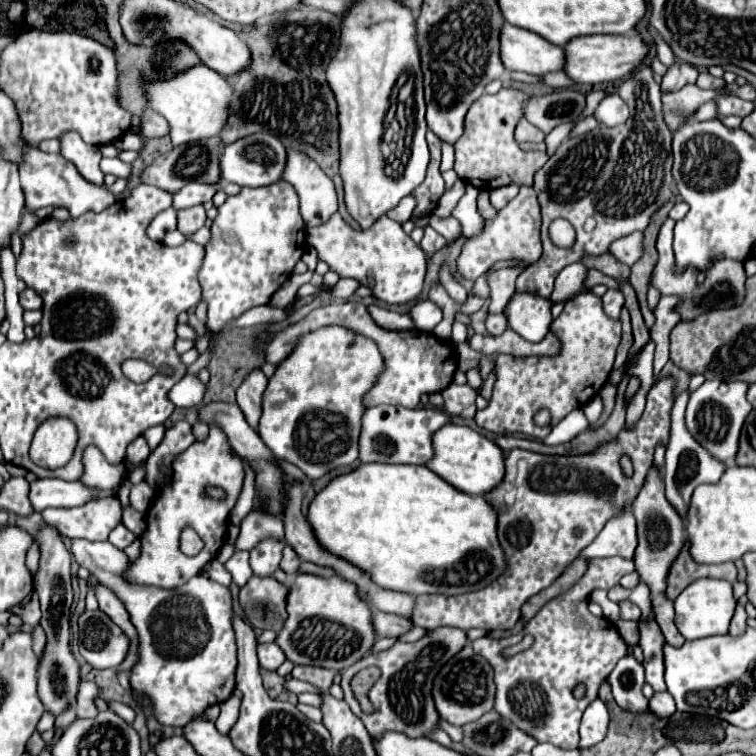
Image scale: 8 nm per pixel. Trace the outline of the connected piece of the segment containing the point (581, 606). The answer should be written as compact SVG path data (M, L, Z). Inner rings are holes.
M623 557L587 559L587 563L589 563L589 567L587 567L585 575L569 591L565 591L559 597L553 597L549 603L545 603L521 633L505 637L505 639L483 637L483 639L475 639L471 643L475 653L483 655L495 671L495 685L497 685L495 711L501 713L501 717L509 719L517 729L535 737L539 743L551 743L551 745L557 745L561 749L575 749L579 745L579 721L581 721L583 709L589 705L589 701L597 699L601 683L611 675L617 661L627 655L627 643L621 637L621 633L617 631L617 627L611 621L607 621L605 617L591 615L587 605L589 605L589 595L593 591L597 591L597 589L609 591L611 587L615 587L619 583L619 579L623 575L635 571L635 565L633 565L633 561L623 559ZM527 633L533 635L533 639L535 639L529 649L525 649L509 659L501 657L503 647L519 643L523 639L523 635L527 635ZM577 683L585 683L585 687L587 687L587 695L583 699L575 699L571 695L571 691Z

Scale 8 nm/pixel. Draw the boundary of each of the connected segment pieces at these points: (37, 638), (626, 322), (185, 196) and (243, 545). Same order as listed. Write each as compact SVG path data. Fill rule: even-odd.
M33 627L31 635L33 635L33 651L37 657L41 657L41 649L45 647L45 633L41 627Z
M623 307L621 310L620 320L622 323L622 337L619 343L619 347L617 347L617 357L615 357L613 371L617 371L619 367L623 367L625 359L627 359L627 353L629 353L629 349L631 349L631 345L633 345L631 319L629 311L626 307Z
M189 181L189 185L185 185L183 189L179 189L177 193L173 193L173 209L187 209L193 205L201 205L205 201L209 201L215 191L219 189L219 185L201 185L197 181Z
M253 509L241 523L241 533L235 541L235 549L251 551L255 545L259 545L263 539L269 539L269 537L283 541L283 537L285 537L283 521Z

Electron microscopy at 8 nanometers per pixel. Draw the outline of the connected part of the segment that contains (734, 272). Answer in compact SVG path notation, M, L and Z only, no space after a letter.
M667 219L659 231L659 239L657 239L657 251L659 251L659 263L653 271L653 285L655 289L659 289L663 295L675 295L681 299L677 313L679 313L679 321L693 321L695 317L699 317L701 313L707 313L709 309L729 309L729 307L737 307L745 301L745 269L739 261L721 261L717 263L713 269L709 269L707 279L703 283L697 283L697 273L685 273L681 277L677 277L673 273L673 219Z

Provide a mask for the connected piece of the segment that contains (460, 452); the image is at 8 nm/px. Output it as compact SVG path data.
M445 425L445 429L439 429L437 437L433 437L435 443L435 457L429 461L429 469L437 471L441 479L451 483L463 493L469 495L487 495L491 489L495 489L503 477L505 477L505 453L497 447L491 439L477 433L471 427L465 425Z

